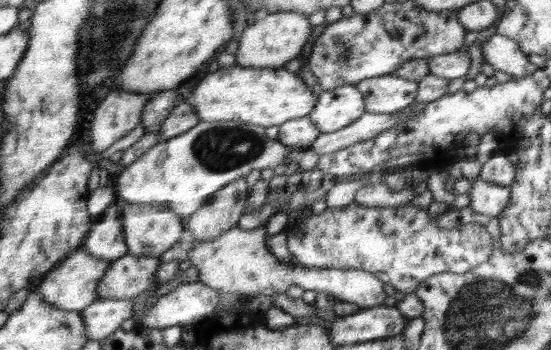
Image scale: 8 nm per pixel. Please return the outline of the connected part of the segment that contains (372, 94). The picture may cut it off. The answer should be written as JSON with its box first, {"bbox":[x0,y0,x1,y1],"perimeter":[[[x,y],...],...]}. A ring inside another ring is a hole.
{"bbox":[355,74,418,114],"perimeter":[[[392,74],[364,79],[355,84],[364,98],[366,112],[391,114],[413,104],[418,82]]]}

